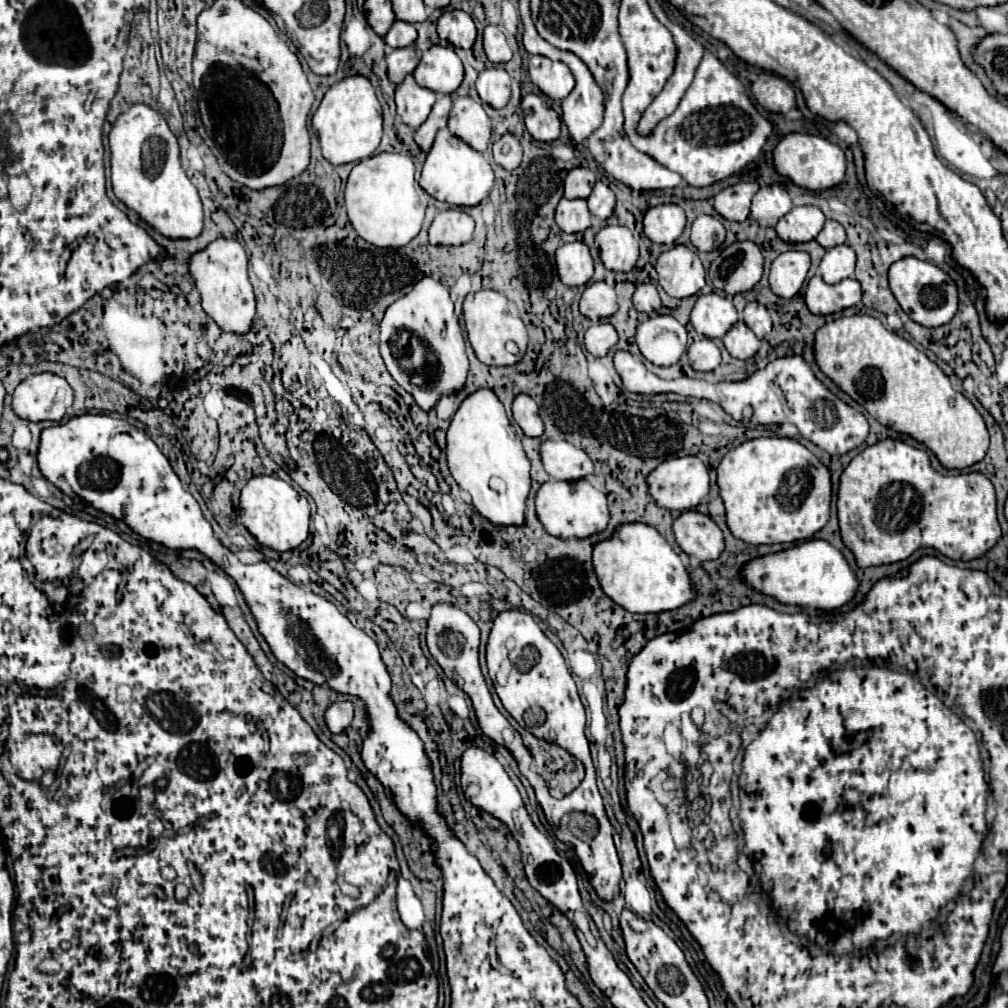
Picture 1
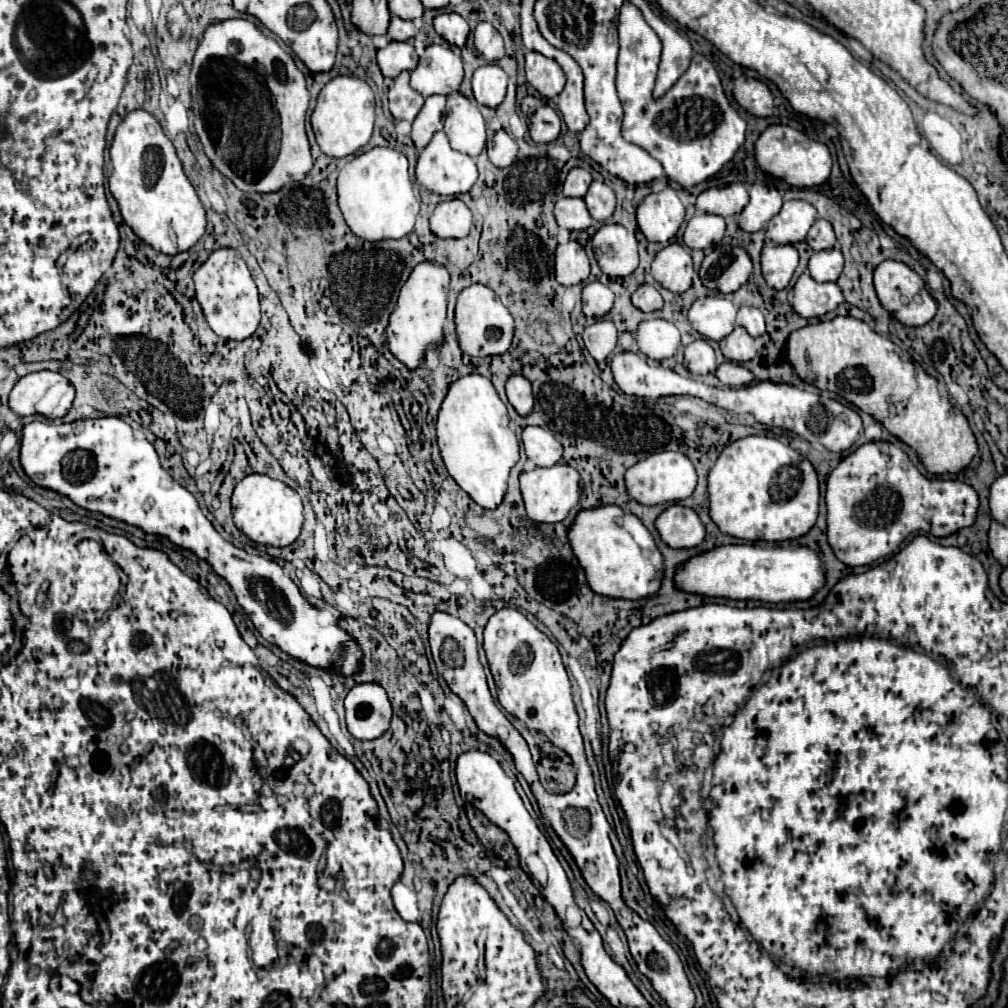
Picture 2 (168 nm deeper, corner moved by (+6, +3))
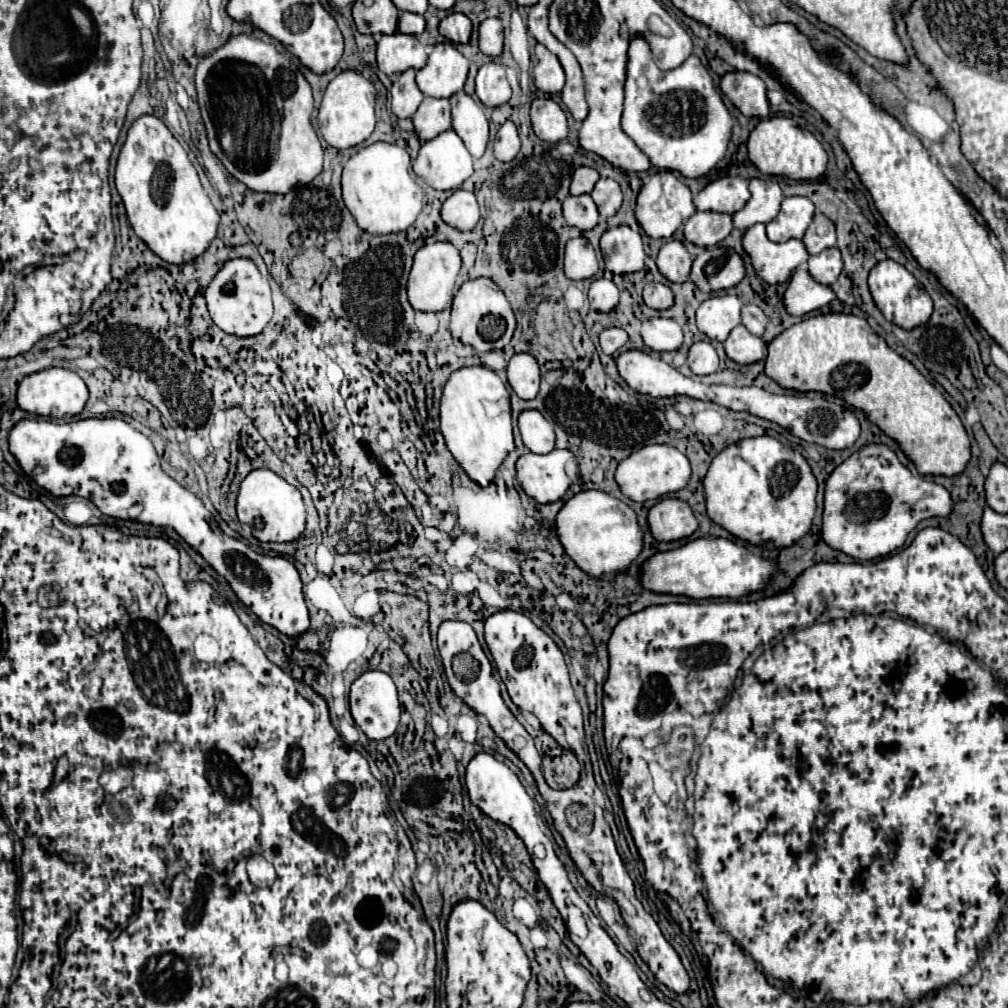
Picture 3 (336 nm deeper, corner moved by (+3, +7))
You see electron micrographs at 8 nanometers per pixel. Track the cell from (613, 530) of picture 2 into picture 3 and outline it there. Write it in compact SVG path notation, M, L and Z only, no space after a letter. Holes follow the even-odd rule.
M594 489L580 491L562 505L556 515L556 535L568 557L592 577L626 571L642 551L642 531L636 513L620 499Z

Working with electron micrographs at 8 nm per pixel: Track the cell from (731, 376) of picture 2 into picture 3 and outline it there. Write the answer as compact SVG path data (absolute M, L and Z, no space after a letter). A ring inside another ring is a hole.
M828 313L828 315L814 315L810 319L792 325L768 345L766 375L784 389L796 389L800 393L808 391L828 393L844 399L854 409L864 411L864 415L872 425L880 427L882 433L886 433L900 445L904 455L916 465L918 473L922 475L954 477L964 471L970 459L968 433L956 411L942 397L942 393L918 373L918 369L910 361L892 351L886 345L886 341L870 329L864 317Z

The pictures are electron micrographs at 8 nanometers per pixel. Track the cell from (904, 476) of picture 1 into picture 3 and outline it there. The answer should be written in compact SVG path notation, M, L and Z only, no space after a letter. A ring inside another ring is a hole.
M864 445L838 465L824 489L822 539L854 559L870 561L900 549L908 533L928 517L944 517L952 511L950 493L936 483L912 475L886 445Z

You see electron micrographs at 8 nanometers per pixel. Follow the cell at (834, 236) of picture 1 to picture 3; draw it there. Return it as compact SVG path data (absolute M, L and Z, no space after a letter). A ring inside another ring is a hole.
M820 211L814 215L812 225L806 229L806 235L802 237L802 243L806 245L806 251L810 255L816 255L828 247L836 245L836 229L834 223L822 215Z

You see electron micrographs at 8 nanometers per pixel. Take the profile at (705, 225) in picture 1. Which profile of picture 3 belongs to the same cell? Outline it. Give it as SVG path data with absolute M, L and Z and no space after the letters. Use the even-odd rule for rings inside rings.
M696 211L684 223L684 237L698 245L710 247L726 239L732 231L732 217L726 213L712 213L712 211Z

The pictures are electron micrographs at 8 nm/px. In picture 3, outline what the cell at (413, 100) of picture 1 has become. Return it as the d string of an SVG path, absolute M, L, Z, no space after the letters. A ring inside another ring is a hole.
M414 69L404 71L390 89L390 93L392 93L392 113L400 119L412 117L416 113L418 105L424 99L422 91L418 89L418 85L414 81L414 75L416 75Z

